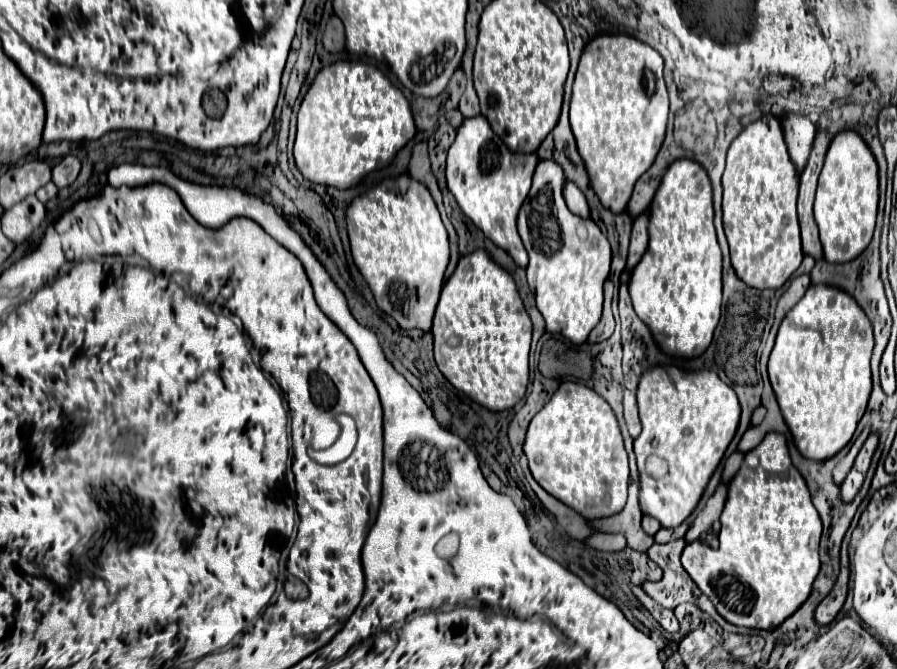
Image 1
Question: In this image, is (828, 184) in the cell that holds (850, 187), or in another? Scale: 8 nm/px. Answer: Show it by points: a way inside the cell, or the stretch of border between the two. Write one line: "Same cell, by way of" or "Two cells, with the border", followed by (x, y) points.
Same cell, by way of (839, 191)

